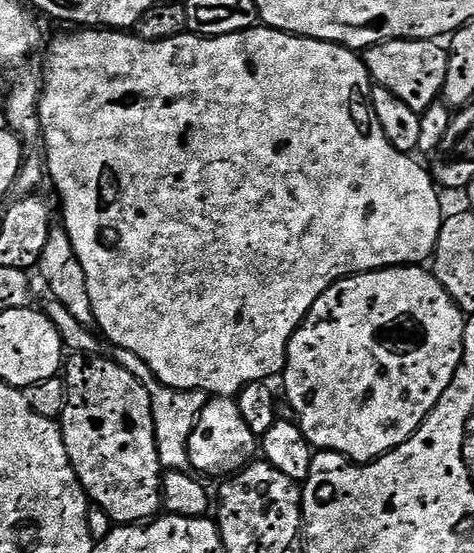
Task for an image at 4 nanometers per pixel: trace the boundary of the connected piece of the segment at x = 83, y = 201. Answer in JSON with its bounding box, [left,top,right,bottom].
[39,26,443,397]

